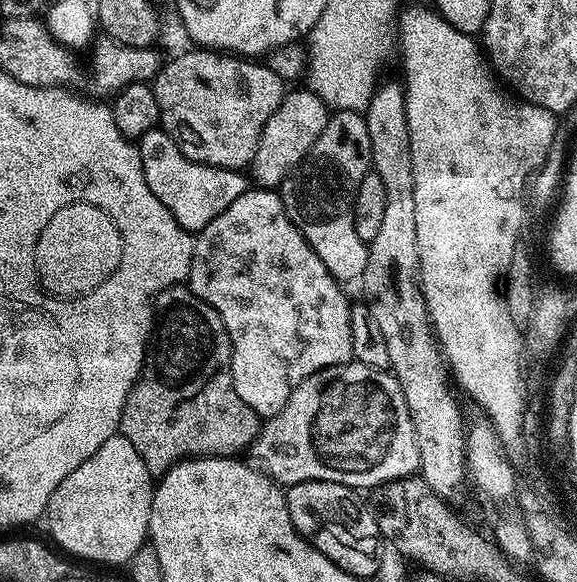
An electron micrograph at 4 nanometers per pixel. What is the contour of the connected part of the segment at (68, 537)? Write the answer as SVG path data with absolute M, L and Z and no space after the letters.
M117 433L54 489L44 522L51 537L66 552L96 563L126 565L147 542L154 491L154 477L142 457L130 441Z

